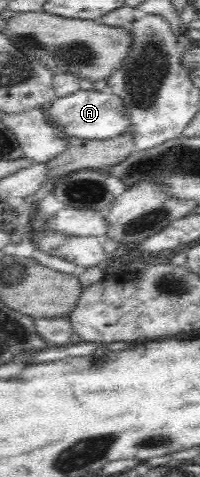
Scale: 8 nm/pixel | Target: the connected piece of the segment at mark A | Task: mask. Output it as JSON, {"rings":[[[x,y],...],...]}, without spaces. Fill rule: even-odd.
{"rings":[[[99,86],[94,90],[76,90],[69,96],[56,98],[46,110],[46,118],[56,129],[61,129],[65,138],[79,140],[109,140],[125,134],[129,129],[129,119],[125,115],[123,101]]]}

